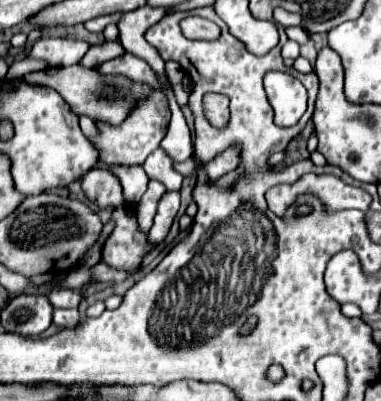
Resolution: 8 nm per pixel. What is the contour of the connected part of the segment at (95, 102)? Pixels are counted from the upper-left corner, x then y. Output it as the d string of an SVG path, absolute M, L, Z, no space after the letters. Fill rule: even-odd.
M81 64L67 66L67 68L63 68L63 66L45 68L41 72L25 74L23 80L31 82L31 84L43 84L43 86L57 90L71 104L75 114L85 114L93 120L105 120L113 126L121 124L127 118L135 100L139 100L139 98L143 98L145 94L151 92L149 86L133 84L131 80L127 80L123 76L101 76L97 70L87 70Z

